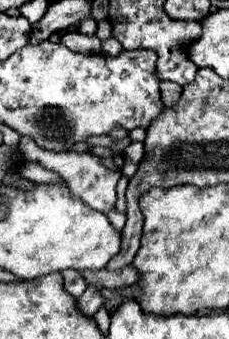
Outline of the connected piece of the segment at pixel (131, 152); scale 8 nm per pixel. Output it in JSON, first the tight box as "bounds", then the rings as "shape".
{"bounds":[123,142,145,164],"shape":[[[131,142],[131,144],[125,148],[123,154],[125,154],[127,160],[139,164],[141,158],[143,158],[143,154],[145,154],[145,150],[143,150],[143,142]]]}

